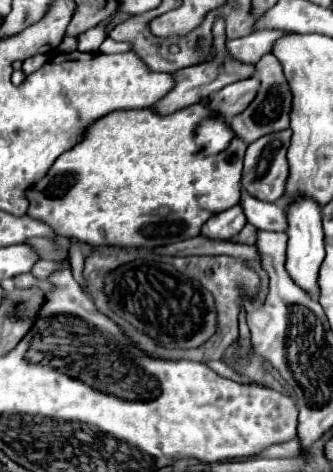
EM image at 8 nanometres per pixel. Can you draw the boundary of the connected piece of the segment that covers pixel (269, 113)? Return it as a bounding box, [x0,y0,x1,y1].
[230,55,290,143]

